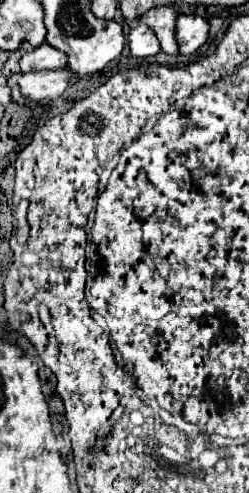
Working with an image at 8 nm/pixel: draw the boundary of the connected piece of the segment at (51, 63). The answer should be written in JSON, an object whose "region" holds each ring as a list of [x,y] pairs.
{"region":[[[43,43],[39,49],[33,49],[21,57],[21,71],[41,71],[41,69],[61,69],[67,65],[67,55],[51,49],[51,45]]]}

